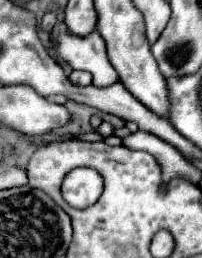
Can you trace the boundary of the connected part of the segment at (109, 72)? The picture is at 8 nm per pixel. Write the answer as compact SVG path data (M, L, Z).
M94 30L88 36L76 36L72 32L64 32L52 36L54 50L58 58L62 58L74 70L86 70L94 76L94 86L110 86L118 80L118 72L112 68L104 40Z

